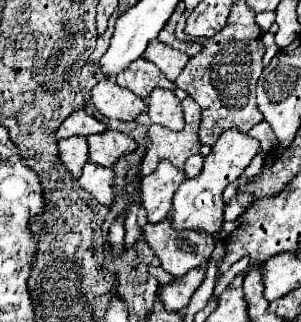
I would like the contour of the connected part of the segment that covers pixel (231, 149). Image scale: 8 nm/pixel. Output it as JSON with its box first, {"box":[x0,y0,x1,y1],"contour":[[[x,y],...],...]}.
{"box":[171,129,261,233],"contour":[[[239,129],[223,131],[217,143],[211,147],[211,153],[205,157],[203,171],[193,179],[185,179],[185,183],[181,183],[181,187],[177,189],[177,195],[173,199],[173,215],[171,215],[175,229],[197,229],[207,233],[219,231],[225,209],[221,195],[229,183],[239,179],[239,175],[259,153],[259,149],[261,149],[259,141],[253,139],[249,133],[243,133]]]}

